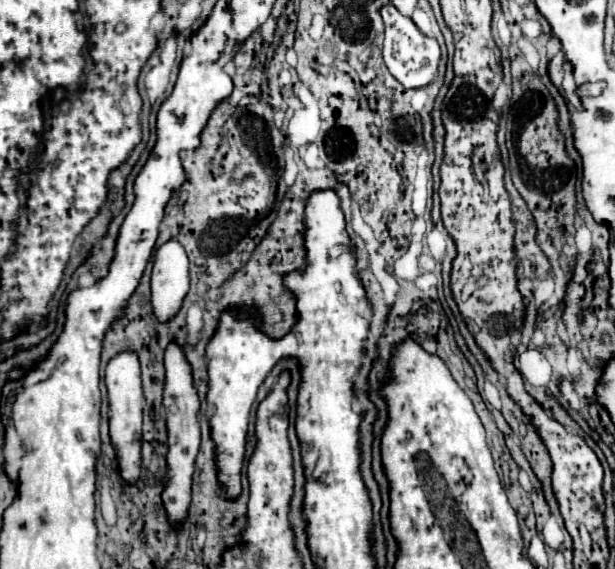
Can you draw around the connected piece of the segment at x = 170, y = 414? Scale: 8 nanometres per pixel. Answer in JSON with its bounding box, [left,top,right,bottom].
[163,341,199,523]

